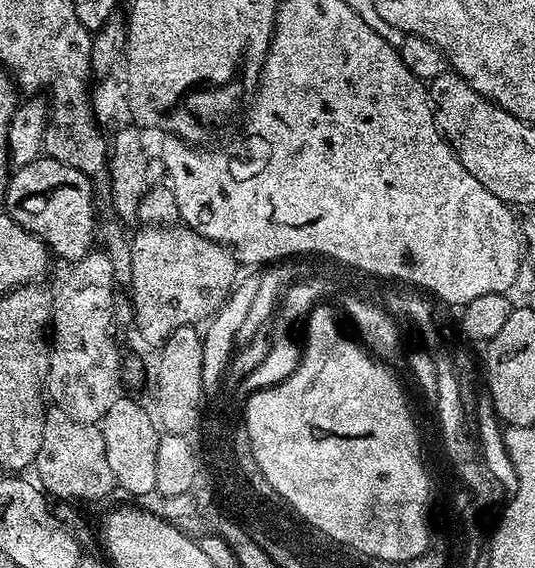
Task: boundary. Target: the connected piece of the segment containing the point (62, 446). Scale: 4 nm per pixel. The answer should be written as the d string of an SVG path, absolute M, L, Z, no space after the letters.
M56 408L50 409L45 415L43 444L39 444L36 470L42 491L57 500L72 500L77 504L97 502L115 490L100 425L71 420L70 416Z

